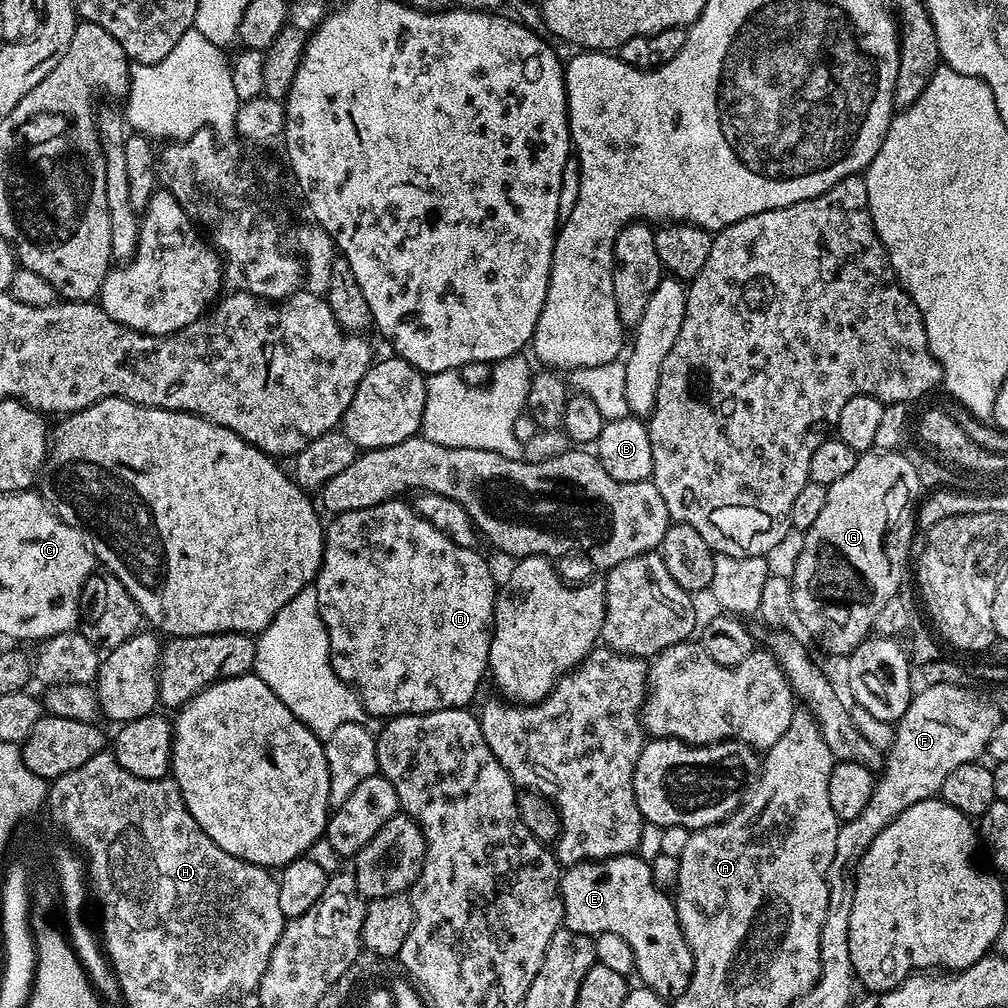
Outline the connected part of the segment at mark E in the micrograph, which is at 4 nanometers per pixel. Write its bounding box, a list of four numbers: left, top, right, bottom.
[560,854,692,1000]

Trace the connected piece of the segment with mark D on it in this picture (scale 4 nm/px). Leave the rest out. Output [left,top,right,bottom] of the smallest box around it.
[314,499,497,718]

